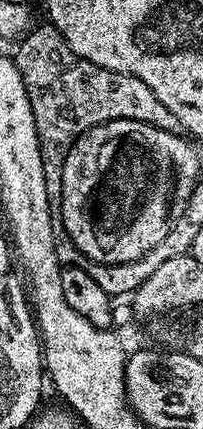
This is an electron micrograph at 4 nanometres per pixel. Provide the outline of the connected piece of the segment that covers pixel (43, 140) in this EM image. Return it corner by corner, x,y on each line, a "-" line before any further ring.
35,26
17,44
16,62
20,77
24,77
24,89
32,105
32,117
36,121
38,144
42,150
44,181
52,197
62,193
62,162
68,157
70,147
86,131
99,127
113,119
131,119
175,133
183,130
180,121
136,77
122,71
109,71
81,59
72,53
70,46
55,27

